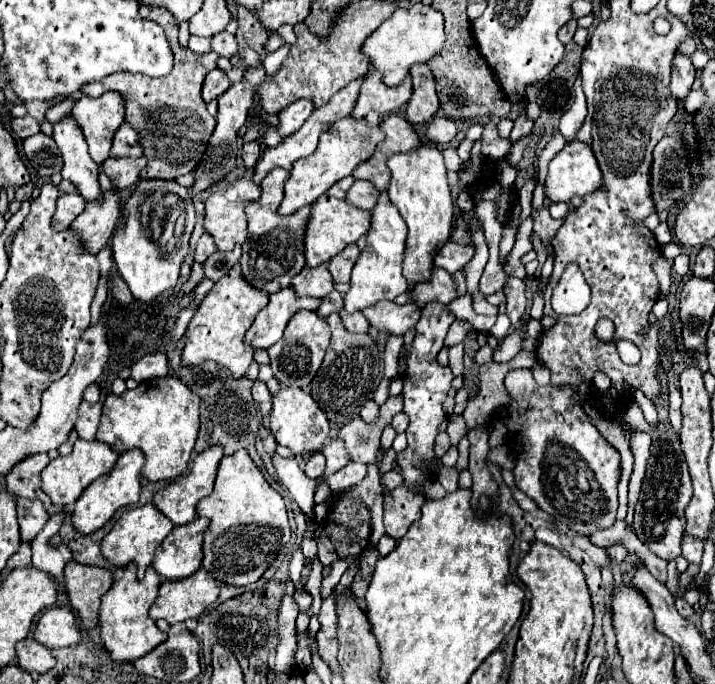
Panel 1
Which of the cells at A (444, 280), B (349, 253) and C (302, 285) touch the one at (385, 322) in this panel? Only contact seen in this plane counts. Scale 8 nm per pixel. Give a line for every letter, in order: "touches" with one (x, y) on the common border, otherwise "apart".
A: touches (415, 303)
B: apart
C: apart

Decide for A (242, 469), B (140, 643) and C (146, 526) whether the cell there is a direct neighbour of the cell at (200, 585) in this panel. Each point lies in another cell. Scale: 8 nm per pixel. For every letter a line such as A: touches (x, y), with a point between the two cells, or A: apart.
A: touches (210, 574)
B: touches (152, 602)
C: apart

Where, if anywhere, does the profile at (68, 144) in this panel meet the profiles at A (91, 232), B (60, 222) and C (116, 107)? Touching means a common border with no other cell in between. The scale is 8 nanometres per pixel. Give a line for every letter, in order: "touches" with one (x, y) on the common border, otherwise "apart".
A: touches (97, 201)
B: touches (81, 198)
C: touches (84, 140)

